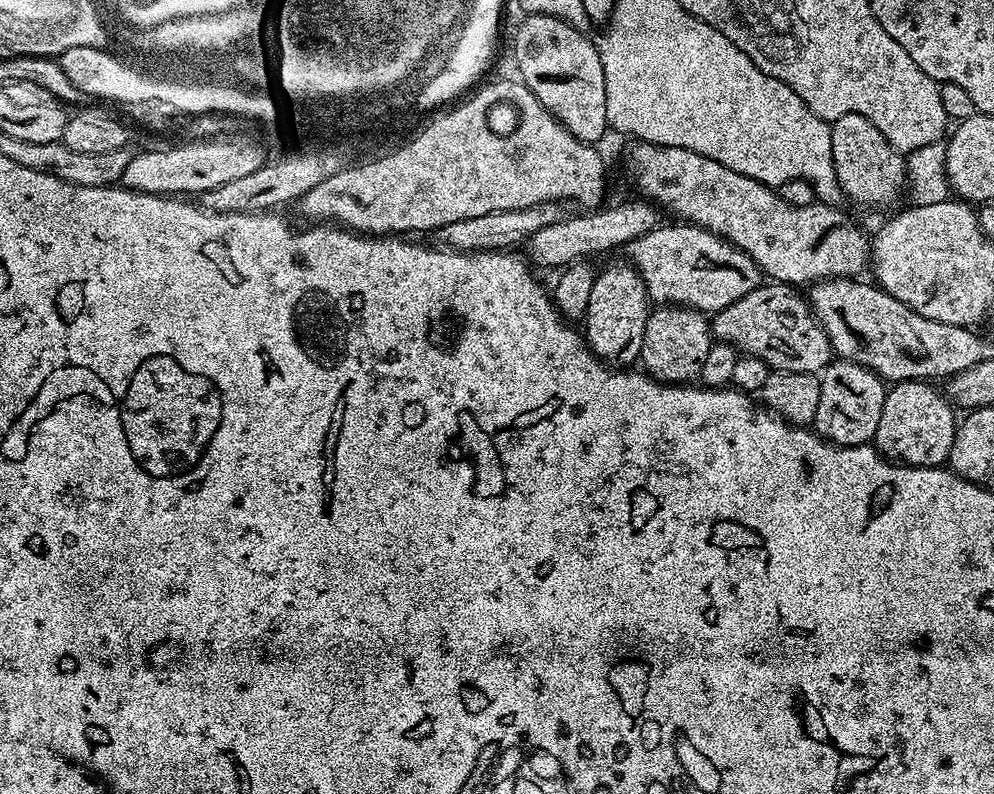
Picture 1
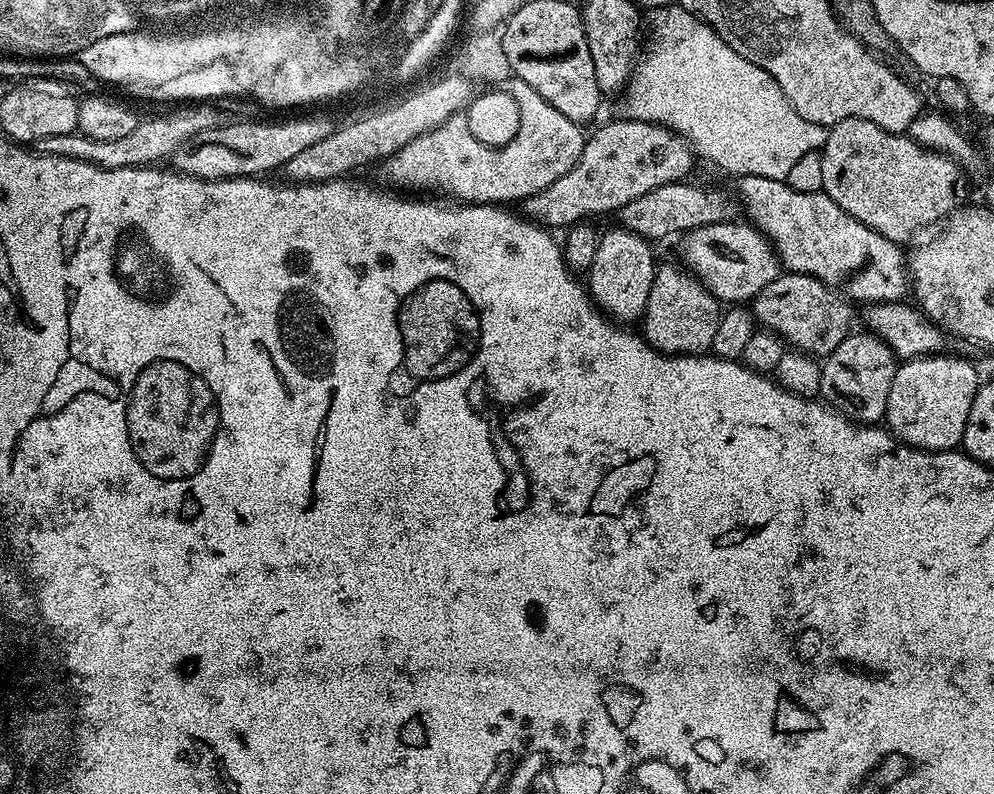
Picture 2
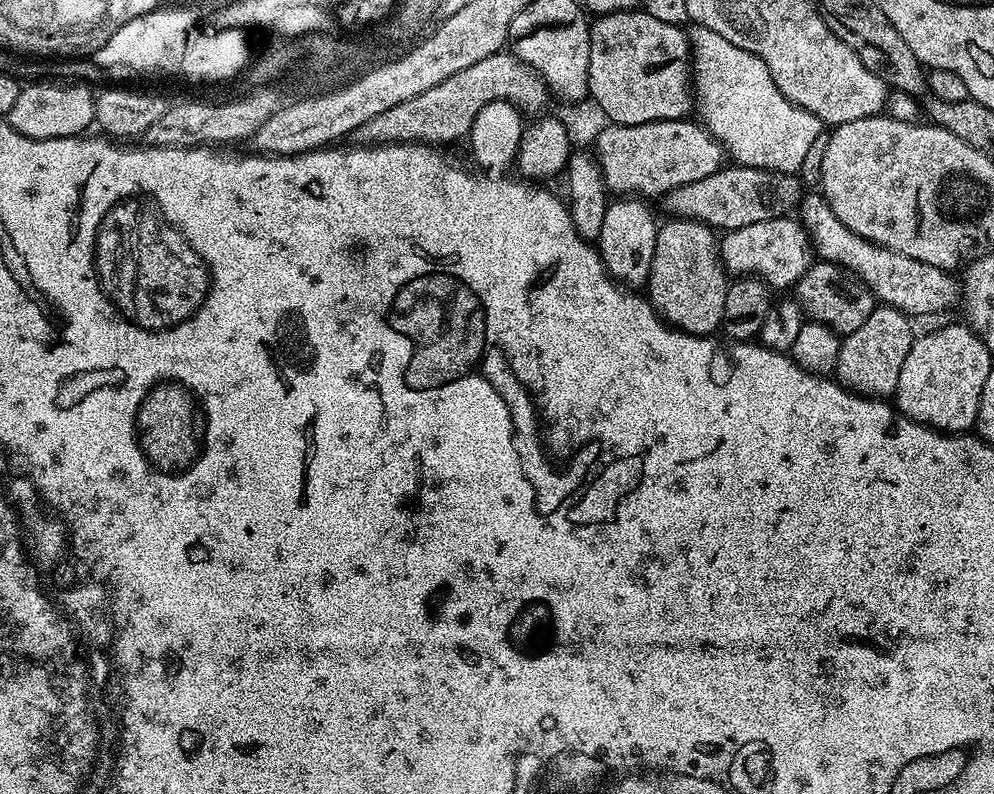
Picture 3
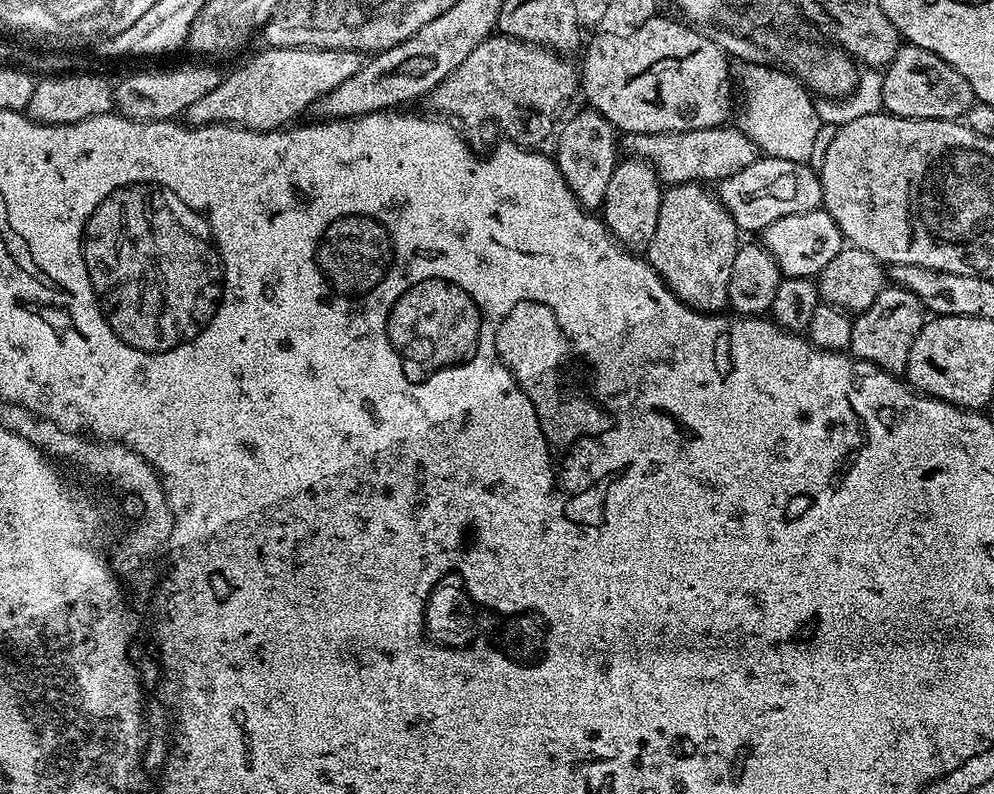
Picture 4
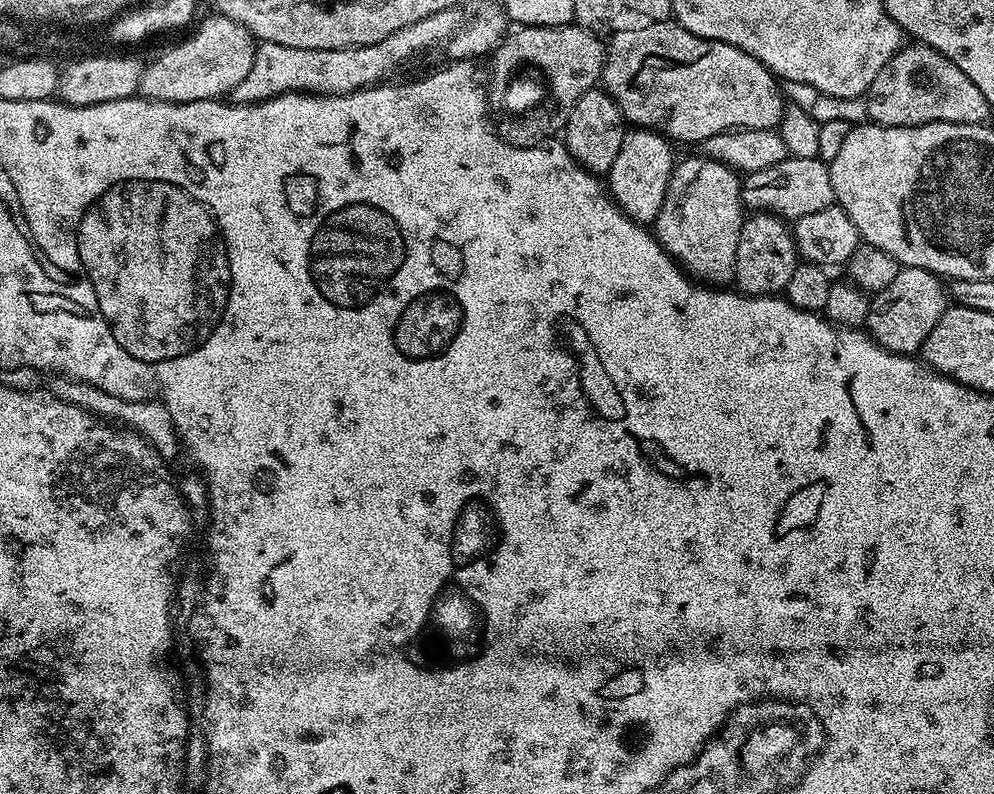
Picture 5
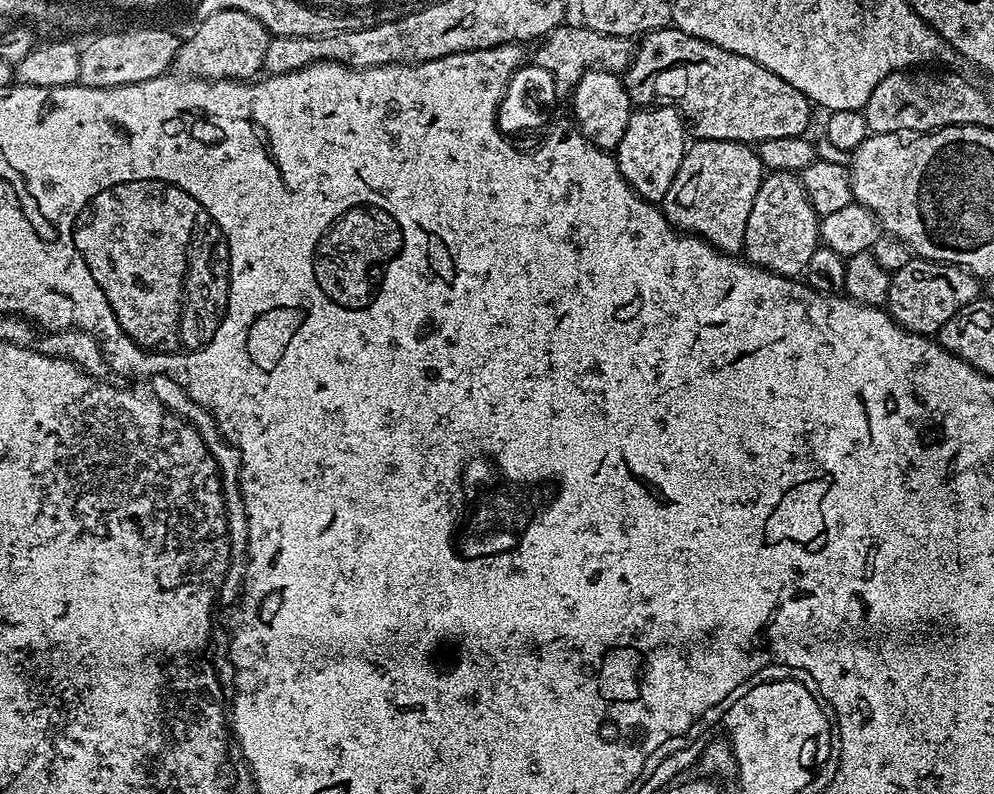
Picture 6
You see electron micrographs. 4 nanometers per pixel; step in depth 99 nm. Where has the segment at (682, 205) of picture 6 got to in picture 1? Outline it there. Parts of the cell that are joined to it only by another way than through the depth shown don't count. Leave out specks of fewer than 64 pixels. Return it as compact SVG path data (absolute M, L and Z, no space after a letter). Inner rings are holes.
M656 306L646 318L646 334L642 337L639 363L653 380L684 386L699 377L713 343L712 325L705 313L679 306Z

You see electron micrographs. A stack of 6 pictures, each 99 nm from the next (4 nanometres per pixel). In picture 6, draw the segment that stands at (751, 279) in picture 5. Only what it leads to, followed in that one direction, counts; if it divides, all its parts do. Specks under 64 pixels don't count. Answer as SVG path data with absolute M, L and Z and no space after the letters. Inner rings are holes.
M768 172L760 181L758 194L754 194L754 206L750 206L743 259L779 276L799 277L821 243L820 222L797 173Z

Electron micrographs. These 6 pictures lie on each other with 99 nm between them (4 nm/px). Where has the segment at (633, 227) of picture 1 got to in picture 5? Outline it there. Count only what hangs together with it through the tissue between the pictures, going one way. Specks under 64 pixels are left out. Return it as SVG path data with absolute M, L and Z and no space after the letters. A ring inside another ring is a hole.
M792 156L787 160L778 162L778 166L770 166L766 170L747 173L740 185L740 198L745 209L755 210L756 212L770 212L785 221L795 222L806 214L815 214L818 210L833 207L836 195L834 194L834 186L830 186L830 174L828 173L828 164L825 161L819 158Z

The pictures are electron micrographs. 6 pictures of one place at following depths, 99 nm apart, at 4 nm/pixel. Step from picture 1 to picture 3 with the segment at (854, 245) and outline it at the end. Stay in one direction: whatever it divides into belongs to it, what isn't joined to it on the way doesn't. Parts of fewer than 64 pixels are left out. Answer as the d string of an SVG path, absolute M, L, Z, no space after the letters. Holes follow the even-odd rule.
M805 195L798 205L798 219L808 231L815 255L820 260L829 260L852 272L868 289L876 295L881 305L896 308L909 318L932 316L935 312L944 312L961 303L962 288L951 271L918 262L918 258L906 258L889 248L871 244L866 238L846 230L842 222L830 210L823 195Z

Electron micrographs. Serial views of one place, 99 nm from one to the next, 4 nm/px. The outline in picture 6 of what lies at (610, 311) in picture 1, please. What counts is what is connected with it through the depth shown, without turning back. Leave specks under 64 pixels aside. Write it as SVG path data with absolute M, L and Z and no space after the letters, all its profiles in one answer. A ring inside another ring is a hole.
M640 106L633 111L630 122L626 122L626 134L614 149L616 165L626 178L633 192L649 202L663 201L678 166L682 166L686 147L686 125L684 117L672 106Z

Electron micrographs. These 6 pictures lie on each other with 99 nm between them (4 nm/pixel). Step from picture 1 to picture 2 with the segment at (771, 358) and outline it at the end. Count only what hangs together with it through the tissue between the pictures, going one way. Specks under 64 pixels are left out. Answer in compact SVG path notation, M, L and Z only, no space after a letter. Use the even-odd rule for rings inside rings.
M787 270L781 271L780 276L774 278L774 282L770 282L770 286L758 293L750 304L761 329L779 336L785 345L795 351L807 352L817 358L831 354L834 346L838 346L853 331L851 306L837 289L818 278Z

